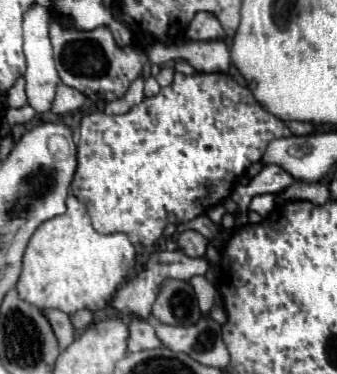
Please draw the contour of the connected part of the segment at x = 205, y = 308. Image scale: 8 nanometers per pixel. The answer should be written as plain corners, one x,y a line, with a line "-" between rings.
193,277
189,281
195,289
195,295
199,299
199,309
203,313
203,317
207,317
209,309
215,305
215,287
207,277

